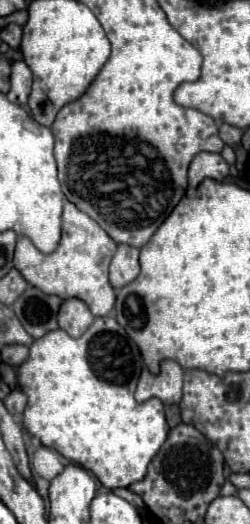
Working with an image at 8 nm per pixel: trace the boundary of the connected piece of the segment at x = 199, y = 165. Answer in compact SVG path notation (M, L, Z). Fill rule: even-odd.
M204 152L198 154L192 160L192 166L188 170L188 186L190 188L198 188L198 184L204 178L212 178L216 182L222 182L228 178L228 164L220 154L212 154L212 152Z

